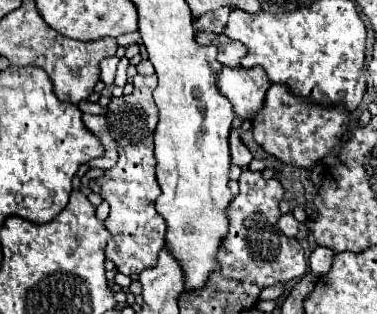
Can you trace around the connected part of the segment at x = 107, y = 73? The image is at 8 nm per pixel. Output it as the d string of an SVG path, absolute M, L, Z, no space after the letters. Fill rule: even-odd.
M112 56L112 58L106 58L106 60L100 62L100 80L102 80L106 86L112 86L112 84L114 84L116 66L118 66L118 56Z

